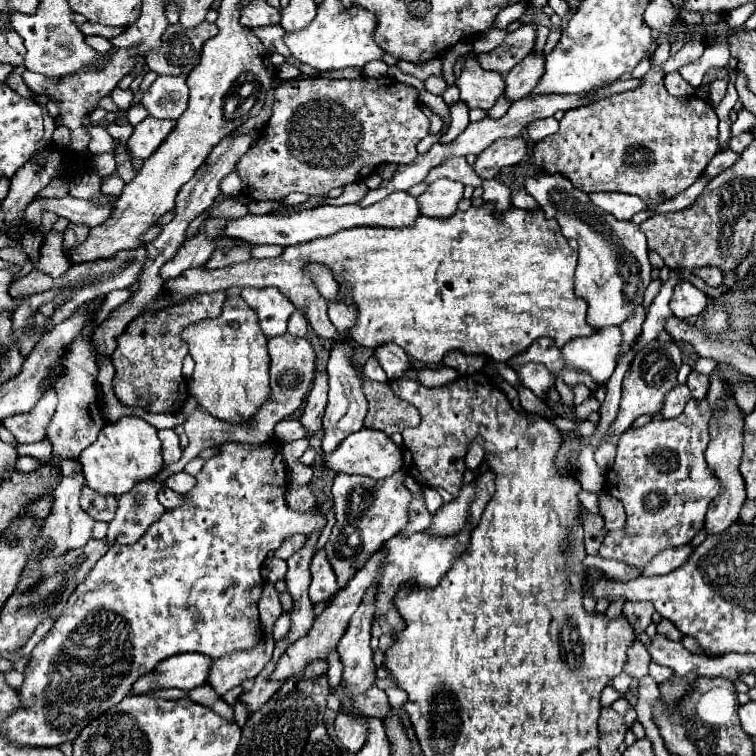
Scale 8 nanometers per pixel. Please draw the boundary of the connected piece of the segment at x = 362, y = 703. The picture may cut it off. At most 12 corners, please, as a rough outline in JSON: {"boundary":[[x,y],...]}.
{"boundary":[[374,685],[354,699],[360,715],[384,719],[388,695]]}

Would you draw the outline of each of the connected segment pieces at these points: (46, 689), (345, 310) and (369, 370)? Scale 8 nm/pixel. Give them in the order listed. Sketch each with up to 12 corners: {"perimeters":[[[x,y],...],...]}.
{"perimeters":[[[228,443],[34,647],[20,745],[74,741],[178,653],[264,633],[282,445]],[[330,303],[328,315],[340,333],[356,323],[348,303]],[[373,356],[363,368],[366,377],[378,382],[387,375]]]}

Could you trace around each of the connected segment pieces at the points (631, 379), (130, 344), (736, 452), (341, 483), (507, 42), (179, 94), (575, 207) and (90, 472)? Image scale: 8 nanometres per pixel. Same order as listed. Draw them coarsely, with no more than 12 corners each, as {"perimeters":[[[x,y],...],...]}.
{"perimeters":[[[650,341],[622,381],[610,435],[640,415],[660,413],[678,385],[682,351]],[[226,291],[140,313],[112,353],[114,395],[180,413],[182,329],[218,317]],[[714,373],[706,463],[720,481],[704,529],[724,533],[746,501],[738,471],[744,417]],[[338,473],[324,549],[340,587],[406,529],[412,493]],[[536,25],[508,33],[476,59],[488,71],[508,73],[534,49]],[[186,73],[160,75],[142,105],[156,119],[188,107]],[[560,173],[526,191],[576,239],[576,295],[594,329],[644,301],[652,265],[632,221],[602,213]],[[108,423],[82,451],[86,485],[120,497],[164,465],[156,429]]]}

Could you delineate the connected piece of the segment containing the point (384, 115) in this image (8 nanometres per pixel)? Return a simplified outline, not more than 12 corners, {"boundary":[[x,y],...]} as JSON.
{"boundary":[[388,75],[284,81],[242,195],[410,165],[430,122]]}

